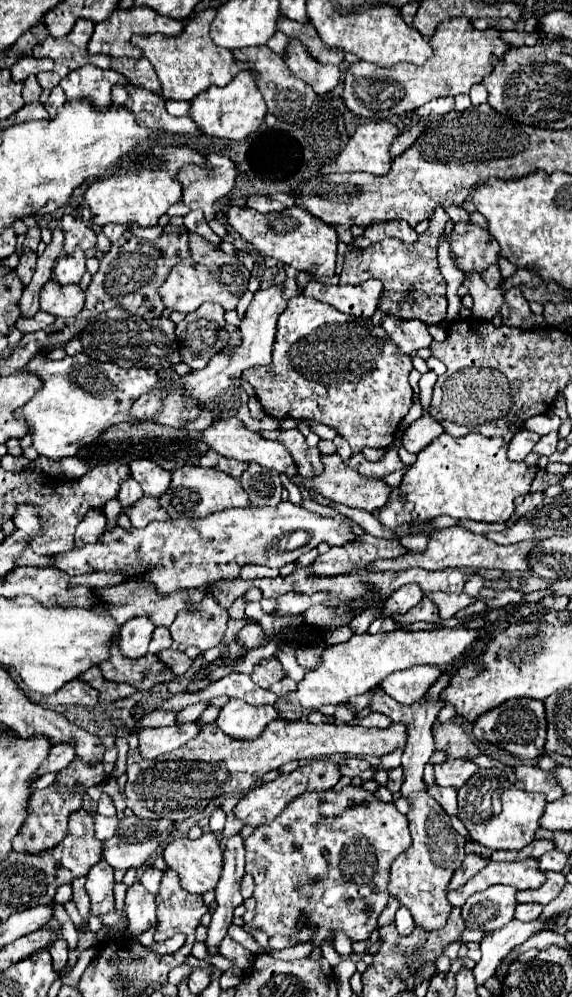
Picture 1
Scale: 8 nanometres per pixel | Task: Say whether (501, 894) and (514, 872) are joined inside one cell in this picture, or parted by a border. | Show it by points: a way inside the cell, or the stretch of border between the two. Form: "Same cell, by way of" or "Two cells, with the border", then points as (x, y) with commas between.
Two cells, with the border (460, 908), (471, 895), (485, 891), (485, 889), (493, 885), (510, 885), (518, 890)

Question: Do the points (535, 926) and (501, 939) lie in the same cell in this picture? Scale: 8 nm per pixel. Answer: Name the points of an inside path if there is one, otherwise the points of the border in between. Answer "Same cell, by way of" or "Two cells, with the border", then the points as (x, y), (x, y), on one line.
Same cell, by way of (518, 927)

